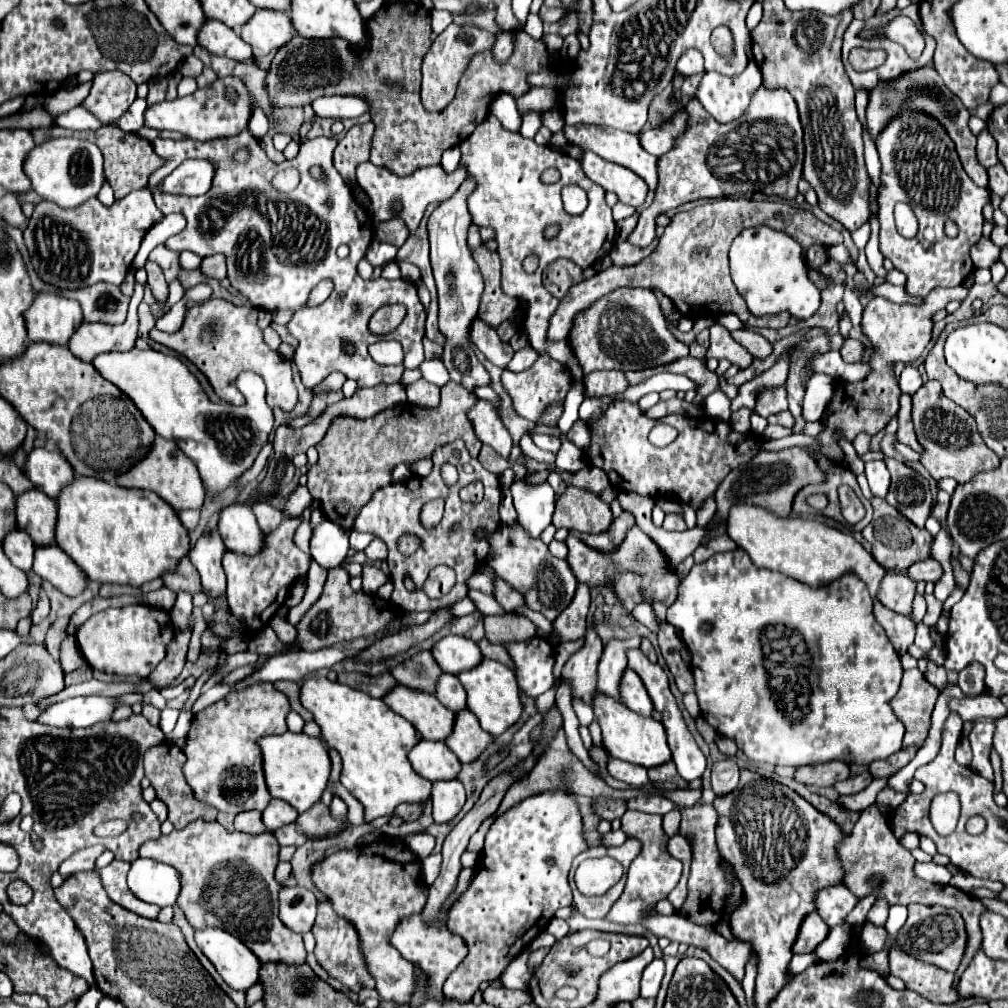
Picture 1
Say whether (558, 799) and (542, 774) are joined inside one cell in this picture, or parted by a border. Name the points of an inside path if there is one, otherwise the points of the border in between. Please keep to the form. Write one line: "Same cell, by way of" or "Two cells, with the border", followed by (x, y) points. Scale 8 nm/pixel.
Two cells, with the border (487, 836), (492, 824), (502, 814), (505, 814), (510, 808), (517, 806), (522, 800), (529, 798), (531, 795), (559, 789), (575, 795)

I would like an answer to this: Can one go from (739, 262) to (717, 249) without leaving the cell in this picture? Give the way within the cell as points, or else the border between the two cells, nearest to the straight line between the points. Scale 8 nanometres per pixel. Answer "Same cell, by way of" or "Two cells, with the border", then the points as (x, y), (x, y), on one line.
Two cells, with the border (745, 302), (732, 282), (728, 254), (734, 238), (737, 238), (742, 233), (742, 230), (756, 226)

